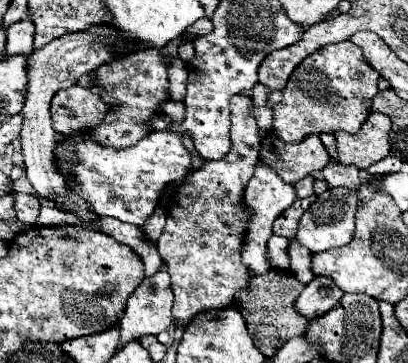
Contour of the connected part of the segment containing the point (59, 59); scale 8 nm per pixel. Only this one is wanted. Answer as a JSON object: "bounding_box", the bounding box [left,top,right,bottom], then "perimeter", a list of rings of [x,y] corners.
{"bounding_box":[21,25,147,199],"perimeter":[[[93,25],[81,33],[79,31],[67,33],[59,39],[51,41],[49,45],[45,45],[43,49],[35,51],[33,55],[29,55],[29,85],[27,85],[25,105],[21,111],[25,115],[25,123],[21,129],[21,143],[23,143],[23,165],[27,169],[27,179],[31,181],[37,195],[53,199],[55,195],[65,193],[65,177],[53,165],[53,147],[61,135],[55,133],[51,127],[51,115],[49,115],[51,97],[59,89],[71,87],[81,75],[91,73],[101,63],[113,61],[115,55],[119,55],[121,51],[133,53],[133,51],[139,51],[145,47],[147,45],[143,45],[143,43],[125,41],[119,35],[119,31],[115,31],[115,27]]]}

